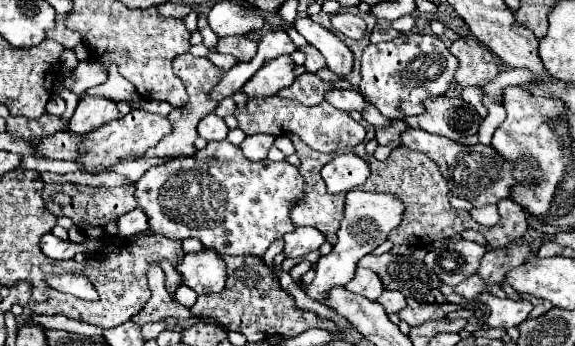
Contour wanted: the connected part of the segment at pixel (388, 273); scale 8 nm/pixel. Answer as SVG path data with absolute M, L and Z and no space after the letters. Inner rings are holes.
M368 254L358 264L378 274L386 290L400 290L404 296L414 296L416 300L428 304L444 302L444 294L438 292L438 276L434 276L434 272L430 272L424 262L414 260L410 254Z

